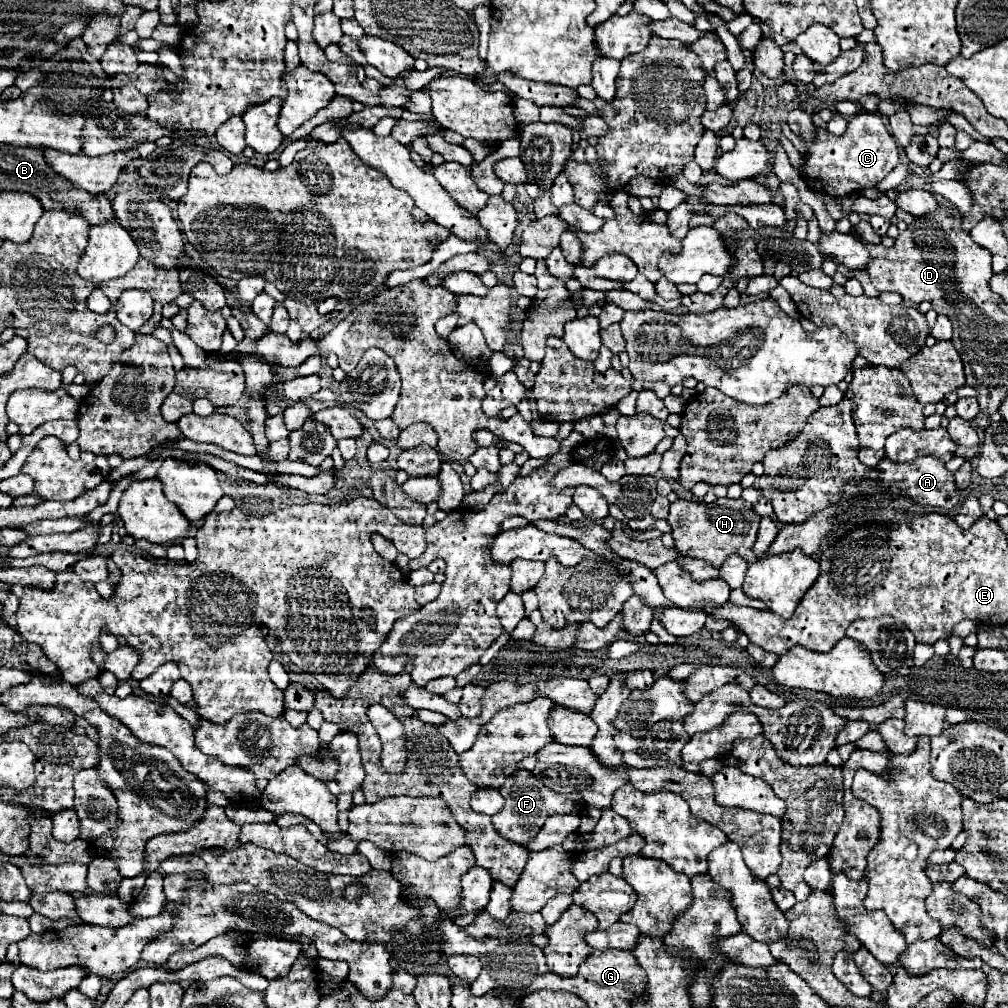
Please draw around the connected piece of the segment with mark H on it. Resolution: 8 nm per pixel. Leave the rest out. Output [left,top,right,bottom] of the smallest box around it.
[668,498,760,568]

